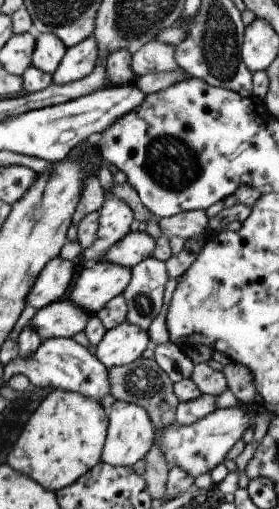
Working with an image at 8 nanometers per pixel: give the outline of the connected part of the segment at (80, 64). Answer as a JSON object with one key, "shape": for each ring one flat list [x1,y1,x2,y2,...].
{"shape":[[93,36,66,49,56,70,51,74,51,83,65,85,88,76,96,65,97,46]]}

